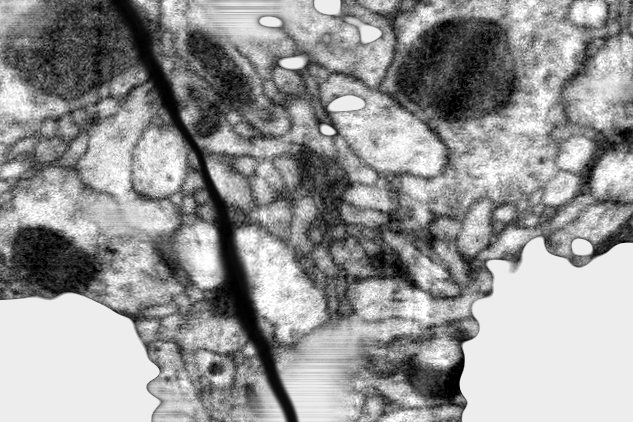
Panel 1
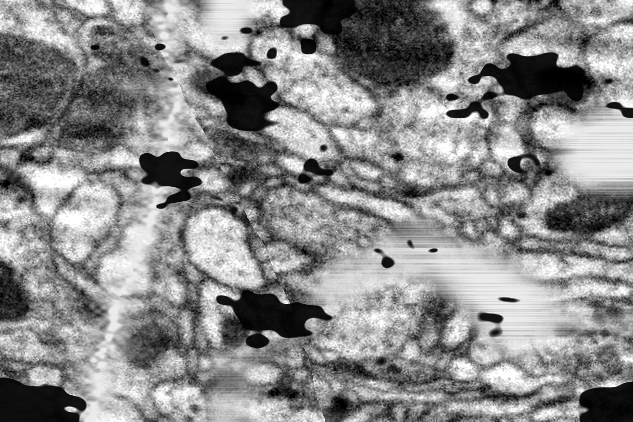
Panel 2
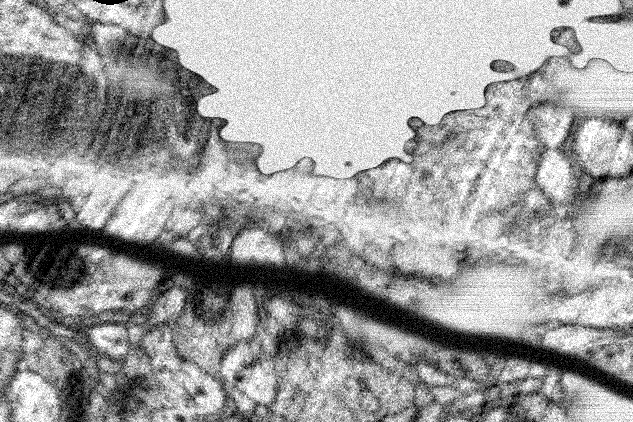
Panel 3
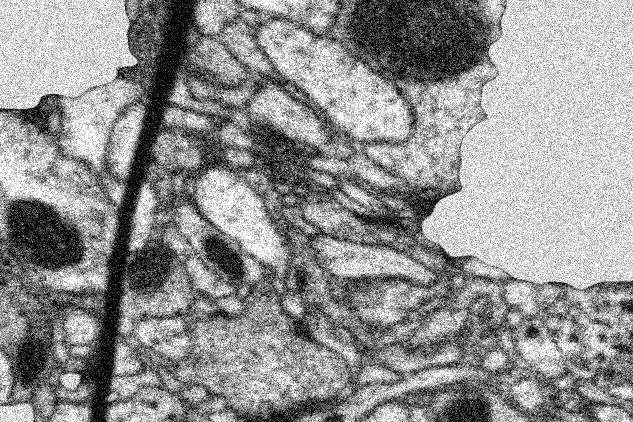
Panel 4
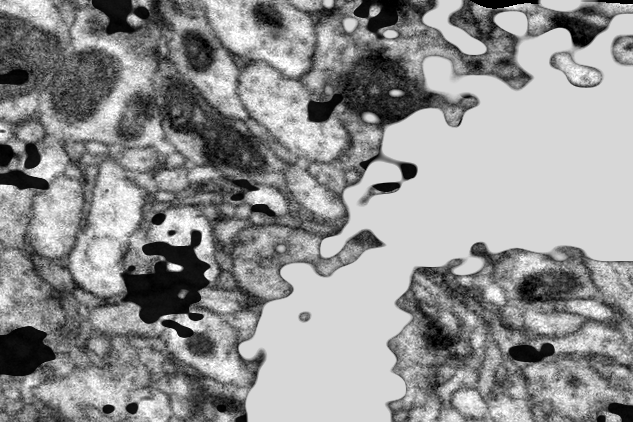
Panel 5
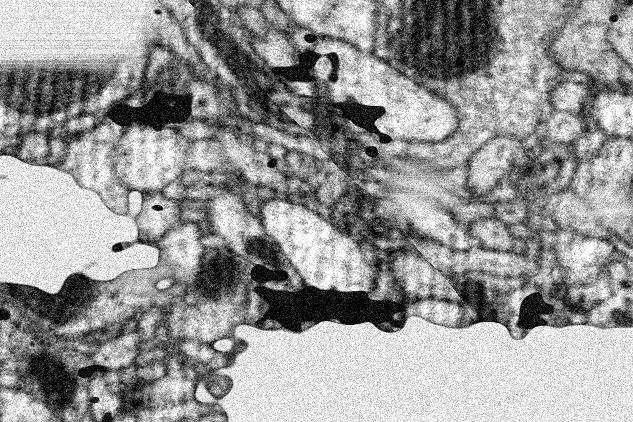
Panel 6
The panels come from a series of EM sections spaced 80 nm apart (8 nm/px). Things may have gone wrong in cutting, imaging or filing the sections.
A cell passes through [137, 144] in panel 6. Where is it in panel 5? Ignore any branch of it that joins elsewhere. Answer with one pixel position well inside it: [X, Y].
[56, 216]

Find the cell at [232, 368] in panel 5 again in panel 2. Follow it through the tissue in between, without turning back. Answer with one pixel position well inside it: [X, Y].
[230, 320]

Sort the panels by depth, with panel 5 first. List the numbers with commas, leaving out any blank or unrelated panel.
5, 2, 3, 4, 1, 6

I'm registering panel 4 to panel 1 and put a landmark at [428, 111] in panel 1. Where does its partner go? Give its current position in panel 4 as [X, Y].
[397, 70]

